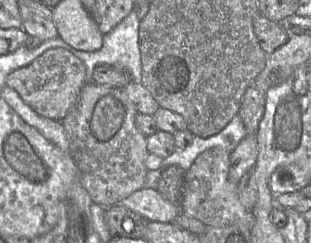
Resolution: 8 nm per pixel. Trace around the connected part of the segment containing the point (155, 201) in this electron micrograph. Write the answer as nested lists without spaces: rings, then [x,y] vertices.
[[[142,188],[118,204],[126,207],[148,221],[171,222],[182,212],[180,204],[165,200],[153,188]]]

